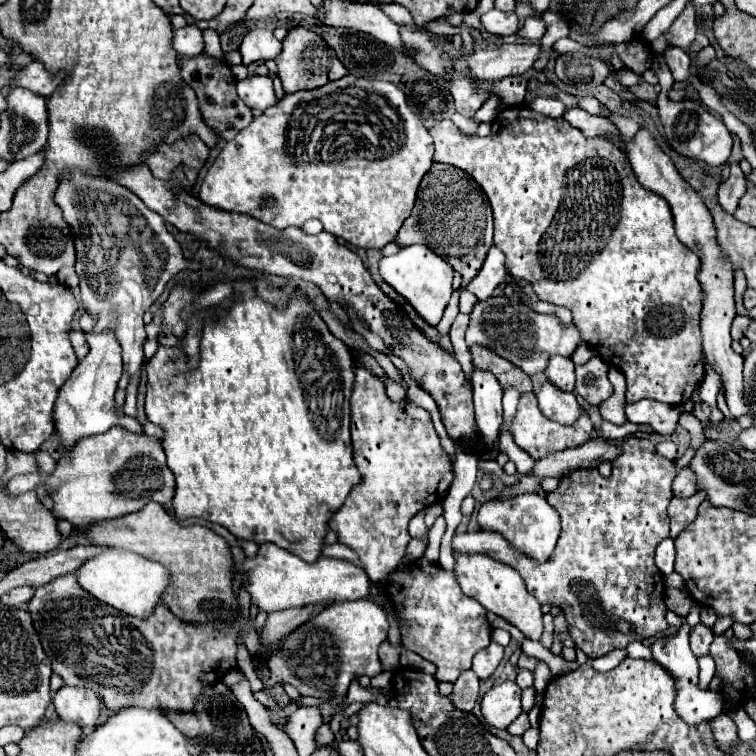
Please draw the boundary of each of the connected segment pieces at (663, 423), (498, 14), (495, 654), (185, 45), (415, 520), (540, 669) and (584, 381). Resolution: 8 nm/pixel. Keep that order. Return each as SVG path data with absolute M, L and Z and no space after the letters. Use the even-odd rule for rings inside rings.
M642 399L626 405L626 417L636 425L650 425L658 435L672 435L678 427L680 405L668 405L654 399Z
M490 9L480 17L482 27L492 35L514 35L518 31L518 19L514 13Z
M492 641L488 647L484 647L482 651L478 651L478 653L474 655L474 661L472 661L474 673L476 673L480 679L490 677L490 675L496 671L498 663L502 661L502 655L504 655L504 647Z
M186 25L184 29L178 29L172 39L172 47L178 53L178 59L192 59L204 51L202 31L194 25Z
M424 511L416 513L410 521L410 535L412 537L424 537L426 535L426 525L424 525Z
M538 661L536 669L534 669L534 689L536 689L538 693L542 693L542 691L546 689L548 681L550 681L550 669L546 667L544 661Z
M598 355L576 367L576 393L582 395L590 405L600 405L612 395L608 365Z

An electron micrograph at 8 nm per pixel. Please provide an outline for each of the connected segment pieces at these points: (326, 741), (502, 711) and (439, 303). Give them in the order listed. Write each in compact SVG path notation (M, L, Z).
M323 722L320 729L316 731L316 743L318 745L330 745L332 741L334 741L334 735L332 735L330 724Z
M504 681L500 685L494 685L482 697L480 703L484 719L494 727L506 729L522 711L520 697L522 697L522 689L514 681Z
M426 245L402 247L396 255L384 257L380 261L380 275L412 303L418 315L422 315L430 325L438 325L438 321L442 319L444 307L450 301L452 277L454 277L454 269L448 267L448 263L442 257L438 257Z

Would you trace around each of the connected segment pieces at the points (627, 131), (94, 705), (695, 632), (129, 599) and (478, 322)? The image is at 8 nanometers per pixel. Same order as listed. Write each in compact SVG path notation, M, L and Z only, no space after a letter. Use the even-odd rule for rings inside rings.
M609 113L608 117L614 121L624 139L632 139L640 128L640 125L635 121L616 115L615 113Z
M64 685L54 695L54 707L62 721L76 723L82 729L96 729L100 715L100 699L94 691Z
M698 623L696 627L692 627L692 631L690 631L690 647L692 647L692 653L696 653L698 657L700 655L706 655L712 639L714 639L714 633L712 633L710 627L706 627L702 623Z
M112 549L84 563L84 567L78 571L78 583L102 603L112 605L114 609L130 617L148 619L154 607L162 601L162 595L172 585L172 579L170 579L170 571L162 563L144 559L142 555L136 555L130 551Z
M488 297L486 301L478 301L470 313L470 325L466 331L466 343L468 347L480 345L490 347L500 357L508 359L516 367L520 367L526 375L542 373L550 355L564 355L570 357L572 351L580 345L580 333L574 325L564 329L560 321L554 315L540 315L534 311L526 313L526 321L520 319L514 309L528 309L520 301L512 301L508 297ZM504 311L504 313L502 313ZM504 315L504 317L500 317ZM508 317L508 319L506 319Z

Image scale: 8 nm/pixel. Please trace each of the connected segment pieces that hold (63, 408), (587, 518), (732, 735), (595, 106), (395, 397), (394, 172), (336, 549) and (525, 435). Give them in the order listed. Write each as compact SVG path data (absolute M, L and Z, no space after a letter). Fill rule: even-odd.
M112 327L102 329L100 333L86 333L86 341L90 345L88 355L78 363L70 379L62 385L56 407L54 407L54 419L56 419L56 431L62 437L64 447L72 447L74 441L86 435L104 433L114 425L124 425L128 431L142 435L142 425L134 417L116 417L114 415L114 393L116 383L122 377L122 357L120 357L120 343L116 339L116 333Z
M630 437L620 443L622 453L612 461L612 475L602 477L598 469L578 469L568 477L560 479L560 487L546 495L548 503L558 511L562 519L562 535L552 553L552 559L546 563L532 563L532 559L524 559L516 555L500 535L492 531L476 531L476 533L456 533L452 537L454 553L484 553L496 561L504 561L510 567L520 571L526 581L528 591L536 595L536 599L544 605L558 605L566 613L568 631L576 643L588 657L602 657L612 649L624 647L630 641L642 641L646 637L654 637L668 629L664 621L666 605L664 605L664 581L654 565L654 551L662 539L668 537L670 519L668 519L668 503L672 499L672 479L676 475L674 461L664 459L654 453L654 445L648 439Z
M720 713L714 723L712 723L712 733L716 737L716 743L722 749L732 749L738 743L738 733L736 733L736 723L726 715Z
M593 97L577 98L579 107L592 115L600 115L602 112L601 103Z
M388 381L388 385L386 385L386 395L388 395L388 399L390 399L392 403L400 403L400 401L404 401L404 397L406 397L406 389L402 389L398 383Z
M346 75L312 91L284 95L276 107L254 117L234 141L222 147L198 189L198 199L228 213L250 215L276 229L302 227L308 219L318 219L324 231L356 247L382 249L396 239L398 229L410 215L420 179L432 167L432 155L430 133L414 117L404 93L396 85ZM382 101L386 101L386 111L382 109ZM328 117L334 117L334 123L328 125ZM340 117L352 119L346 121Z
M342 543L324 545L324 547L322 547L322 555L324 555L324 557L336 557L336 559L348 559L348 561L352 561L352 563L360 563L360 561L356 559L356 553L350 551L350 547L346 547L346 545L342 545Z
M522 393L520 395L520 403L518 403L518 411L510 423L510 433L514 437L514 443L524 449L532 459L542 459L550 453L558 453L558 451L564 451L564 449L570 449L570 447L578 447L582 443L586 443L590 439L590 433L592 433L592 421L588 417L588 413L582 409L580 417L576 419L576 423L572 425L560 425L548 417L542 415L542 411L538 409L538 403L536 403L536 397L534 393Z

